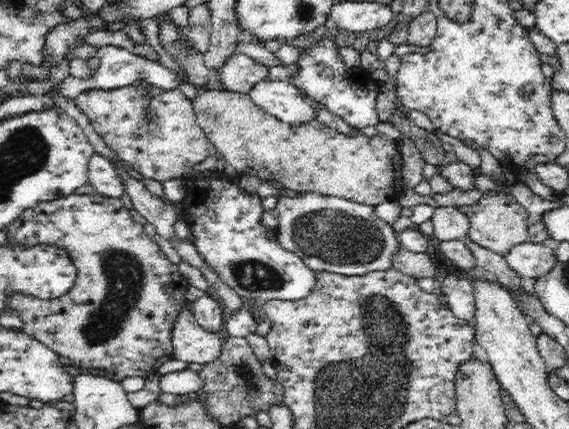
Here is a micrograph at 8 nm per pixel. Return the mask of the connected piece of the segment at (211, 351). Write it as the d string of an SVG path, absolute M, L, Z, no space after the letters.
M187 300L172 325L173 358L202 366L213 363L222 353L223 334L210 333L198 325Z

